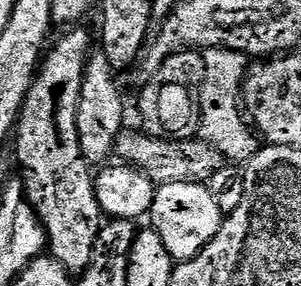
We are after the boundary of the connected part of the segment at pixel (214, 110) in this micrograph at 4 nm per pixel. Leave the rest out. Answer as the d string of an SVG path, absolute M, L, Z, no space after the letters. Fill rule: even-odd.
M208 49L203 52L203 55L204 88L199 88L198 91L199 134L204 142L210 144L214 149L218 149L218 153L222 153L225 160L247 161L258 150L257 136L254 134L253 128L242 118L242 111L238 106L238 92L246 78L246 72L249 70L249 60L242 53L223 49ZM240 115L242 120L240 120Z

